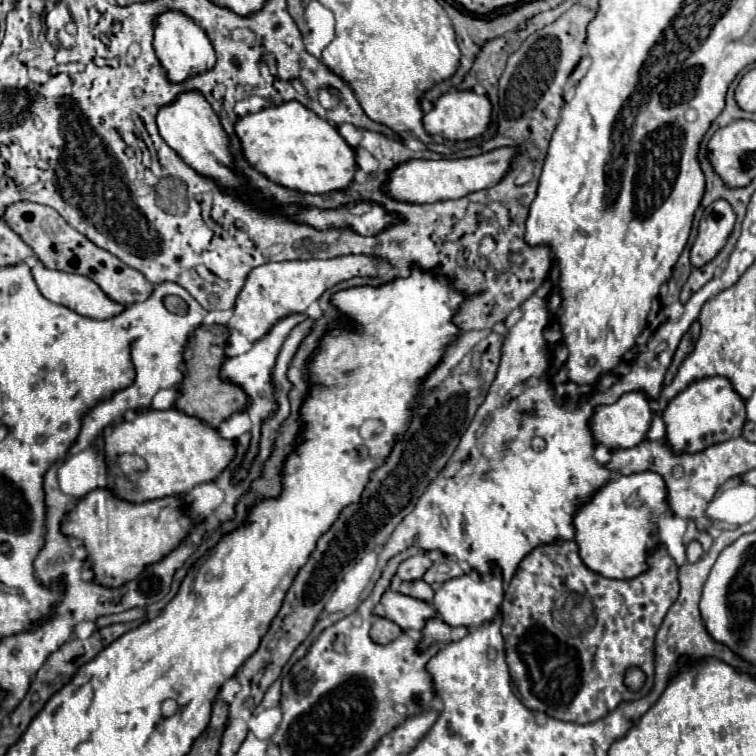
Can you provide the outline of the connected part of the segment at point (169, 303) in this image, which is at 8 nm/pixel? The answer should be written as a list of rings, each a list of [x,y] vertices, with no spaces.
[[[167,296],[163,300],[164,305],[170,312],[184,315],[187,312],[186,303],[178,296]]]

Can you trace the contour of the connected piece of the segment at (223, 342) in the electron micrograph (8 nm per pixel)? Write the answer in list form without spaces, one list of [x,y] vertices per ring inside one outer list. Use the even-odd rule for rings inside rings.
[[[200,326],[196,330],[194,340],[190,344],[192,358],[186,362],[186,378],[180,384],[182,396],[176,404],[178,410],[186,412],[188,416],[200,418],[214,428],[218,428],[226,418],[230,418],[232,414],[248,406],[246,392],[238,384],[220,378],[220,368],[222,368],[222,362],[226,360],[224,350],[228,346],[228,336],[230,336],[228,326]]]

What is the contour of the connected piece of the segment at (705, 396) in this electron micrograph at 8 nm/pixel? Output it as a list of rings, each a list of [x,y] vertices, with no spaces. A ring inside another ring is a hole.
[[[724,376],[702,378],[680,392],[664,412],[666,440],[674,452],[700,452],[712,444],[726,442],[742,434],[746,424],[744,398],[732,388],[730,380]]]

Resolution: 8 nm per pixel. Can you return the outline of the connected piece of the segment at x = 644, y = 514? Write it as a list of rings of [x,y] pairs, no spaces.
[[[640,472],[640,474],[620,476],[620,480],[610,482],[604,488],[600,488],[594,494],[594,498],[588,504],[584,504],[574,516],[576,544],[580,548],[580,558],[584,560],[584,564],[588,564],[588,568],[592,568],[594,572],[600,572],[602,576],[608,576],[608,578],[628,580],[632,576],[638,576],[640,572],[644,572],[644,568],[648,568],[644,552],[648,552],[648,548],[652,548],[652,544],[658,546],[658,536],[656,536],[658,520],[666,510],[668,510],[666,488],[664,488],[664,480],[658,474]]]

